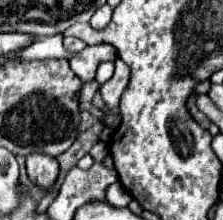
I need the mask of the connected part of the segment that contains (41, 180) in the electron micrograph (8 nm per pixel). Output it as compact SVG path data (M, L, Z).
M38 153L28 155L26 169L30 181L42 189L50 189L58 177L58 161L48 155L38 155Z

